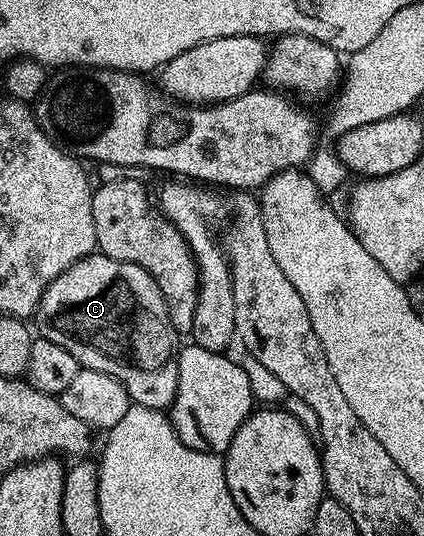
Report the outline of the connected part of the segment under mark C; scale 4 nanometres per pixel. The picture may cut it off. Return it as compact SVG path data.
M102 254L87 256L49 282L41 294L33 320L39 323L38 335L69 350L69 354L77 358L80 368L104 372L121 381L132 404L167 410L175 401L177 349L181 336L169 318L167 303L157 282L153 282L153 278L141 266Z

